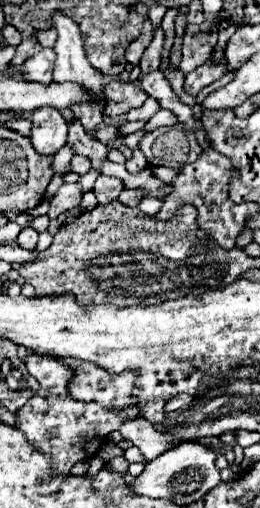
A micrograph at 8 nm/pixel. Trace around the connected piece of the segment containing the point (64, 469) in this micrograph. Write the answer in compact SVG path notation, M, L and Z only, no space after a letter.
M30 353L24 357L24 365L28 367L28 373L38 379L40 387L28 403L16 411L16 427L28 437L28 441L32 441L32 445L36 445L36 449L40 449L40 453L52 457L52 467L60 469L60 473L70 473L78 461L90 459L90 453L94 457L112 431L118 431L124 421L140 417L140 409L136 409L136 405L108 409L98 403L82 403L72 399L68 383L74 371L52 357Z

